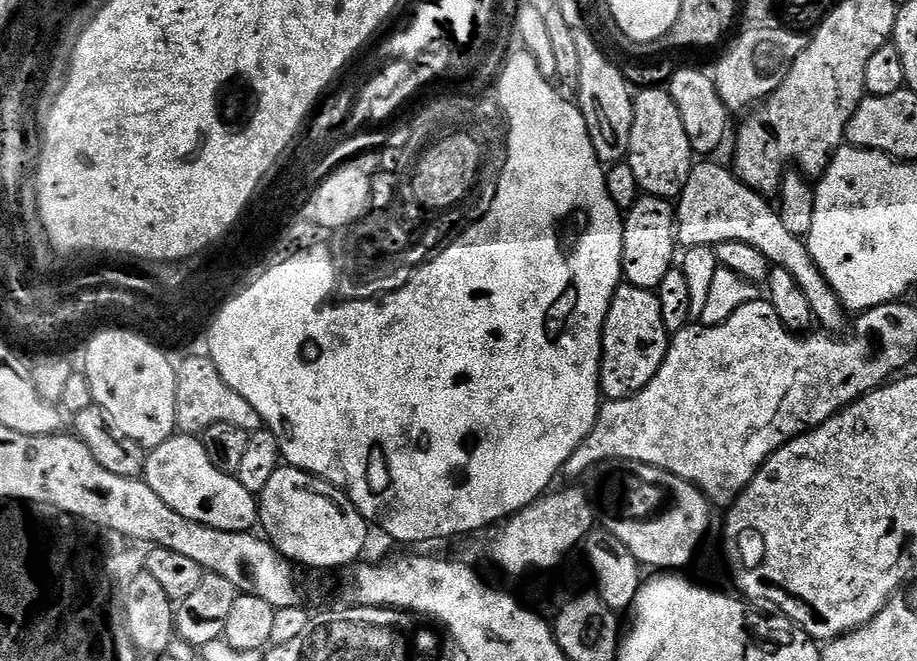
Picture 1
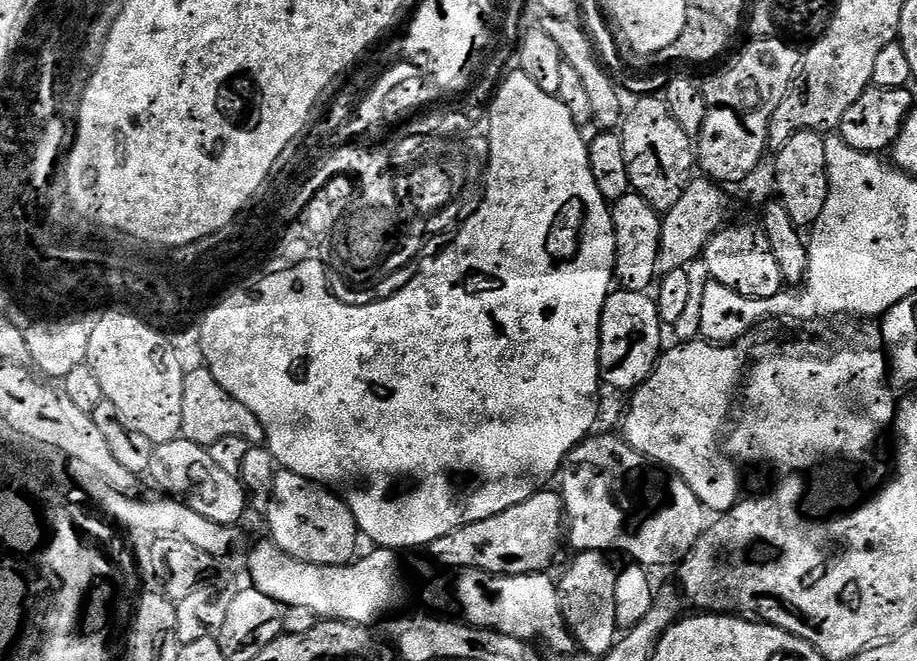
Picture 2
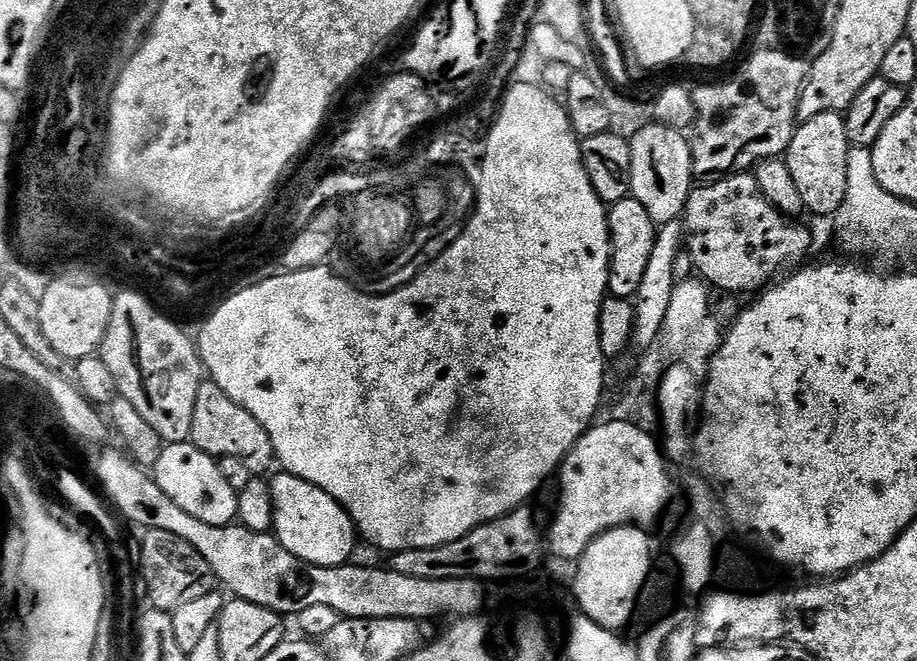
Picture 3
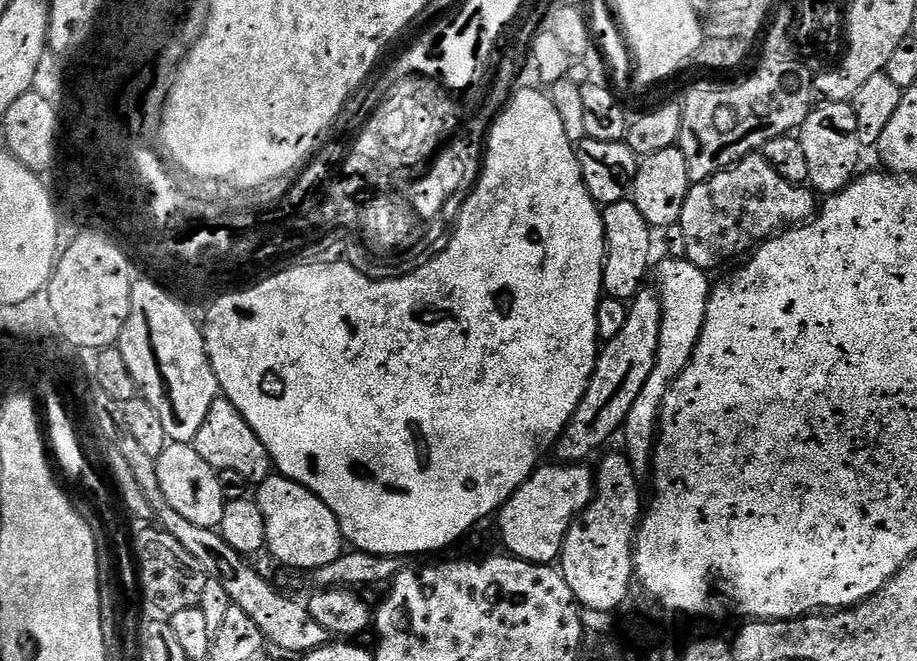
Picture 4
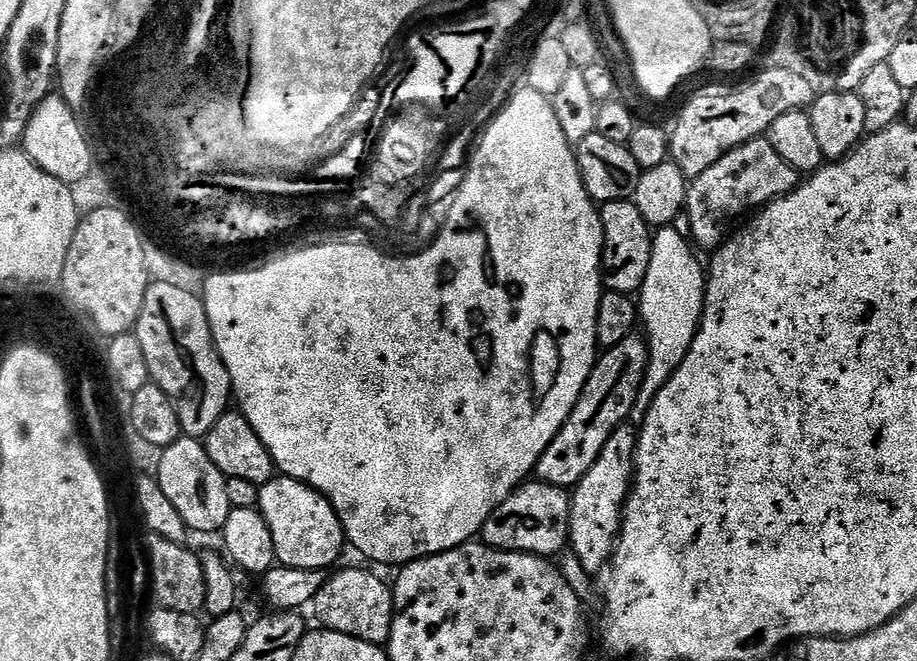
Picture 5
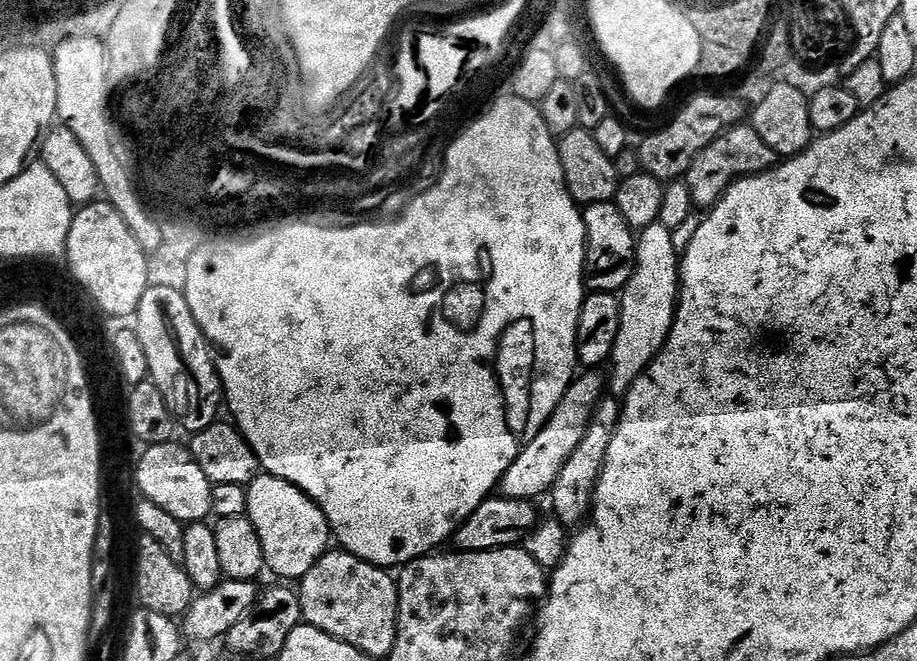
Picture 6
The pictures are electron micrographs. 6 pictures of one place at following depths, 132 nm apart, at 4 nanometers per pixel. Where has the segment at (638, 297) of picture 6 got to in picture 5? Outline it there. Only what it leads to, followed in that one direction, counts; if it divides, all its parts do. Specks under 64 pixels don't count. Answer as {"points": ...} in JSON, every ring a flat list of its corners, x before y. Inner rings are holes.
{"points":[[676,226,655,229,649,253,650,260,638,289,638,320,646,332,644,386,647,386,650,392,660,388,668,380,670,373,688,353,690,342,700,323,706,276,702,268,696,265,688,246,690,247,690,244,685,233,680,233]]}

